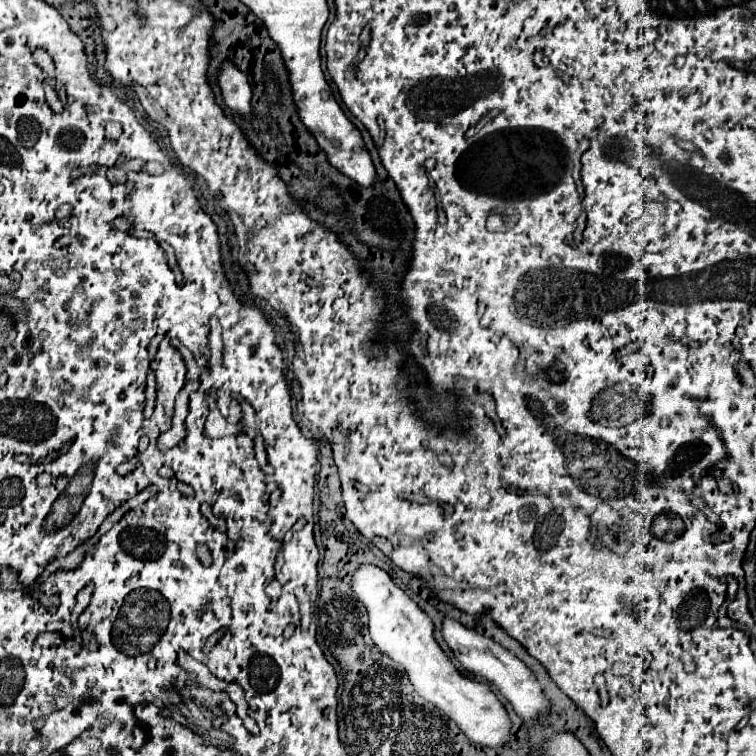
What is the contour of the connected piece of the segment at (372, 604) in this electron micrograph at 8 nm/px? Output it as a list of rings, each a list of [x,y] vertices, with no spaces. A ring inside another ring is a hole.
[[[361,564],[353,576],[351,576],[351,590],[357,594],[357,598],[365,604],[367,608],[367,614],[369,614],[369,634],[371,634],[371,640],[375,642],[375,646],[379,648],[381,654],[389,656],[391,660],[395,660],[397,664],[403,666],[403,670],[407,672],[409,676],[409,682],[413,684],[415,692],[425,698],[427,702],[435,704],[445,716],[449,716],[465,736],[469,736],[469,740],[477,742],[477,744],[485,744],[485,746],[491,746],[491,748],[497,748],[497,746],[503,746],[507,740],[509,740],[509,728],[511,728],[511,722],[507,718],[507,712],[505,708],[501,706],[499,698],[491,692],[489,684],[481,684],[481,682],[475,682],[467,676],[463,676],[453,664],[451,660],[445,656],[445,652],[439,648],[439,644],[435,642],[433,638],[433,622],[431,618],[393,582],[393,578],[379,566],[373,566],[373,564]]]

